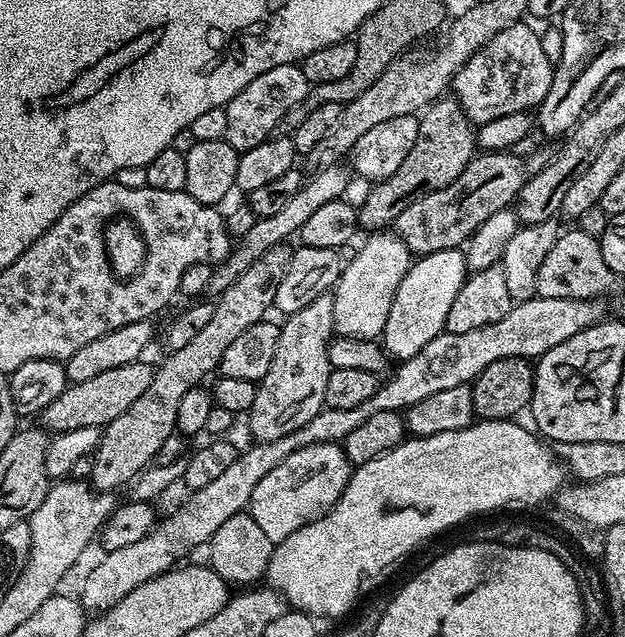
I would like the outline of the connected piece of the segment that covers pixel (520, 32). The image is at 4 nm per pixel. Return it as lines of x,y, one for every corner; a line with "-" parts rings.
526,22
514,23
512,27
501,29
484,45
455,75
453,82
453,98
459,102
461,109
469,116
472,124
482,125
493,121
496,117
506,117
509,113
521,113
538,108
539,102
549,93
549,85
555,76
555,69
544,50
541,49
539,40
540,32
531,27
526,27

